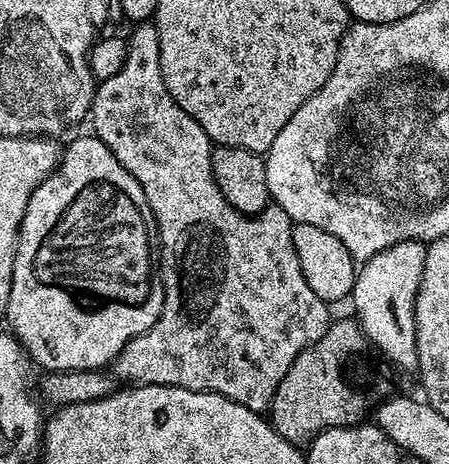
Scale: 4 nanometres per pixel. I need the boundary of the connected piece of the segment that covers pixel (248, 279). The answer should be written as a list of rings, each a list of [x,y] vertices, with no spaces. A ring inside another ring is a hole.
[[[139,22],[132,28],[135,29],[132,30],[131,36],[129,35],[127,40],[125,66],[121,66],[121,70],[117,70],[117,74],[113,74],[113,78],[102,81],[96,87],[95,97],[91,99],[89,124],[95,127],[92,128],[94,135],[98,136],[101,142],[105,142],[105,146],[109,146],[109,150],[113,150],[117,162],[121,162],[121,166],[125,166],[125,170],[129,170],[129,174],[133,174],[133,178],[137,178],[137,182],[145,194],[147,205],[151,211],[153,228],[157,233],[157,276],[158,279],[159,276],[163,279],[163,293],[161,293],[163,309],[157,322],[153,322],[153,326],[149,330],[145,330],[145,334],[130,340],[115,355],[113,375],[116,381],[130,382],[132,385],[168,384],[178,388],[188,388],[194,392],[216,392],[249,410],[260,414],[266,413],[273,402],[273,394],[277,394],[277,386],[281,386],[281,378],[285,378],[285,374],[289,370],[289,366],[293,366],[297,354],[301,354],[308,344],[312,344],[314,340],[319,340],[326,334],[329,323],[329,317],[327,317],[329,306],[321,298],[317,298],[317,294],[313,294],[309,282],[305,282],[305,274],[301,274],[301,262],[297,262],[297,250],[293,250],[293,234],[291,233],[293,221],[289,214],[285,214],[283,207],[271,202],[259,215],[245,216],[242,212],[238,212],[221,194],[211,169],[211,149],[213,147],[211,137],[205,134],[205,130],[201,130],[201,126],[192,116],[185,114],[185,110],[181,110],[181,106],[177,106],[177,102],[173,102],[173,98],[161,78],[159,39],[154,23]]]

